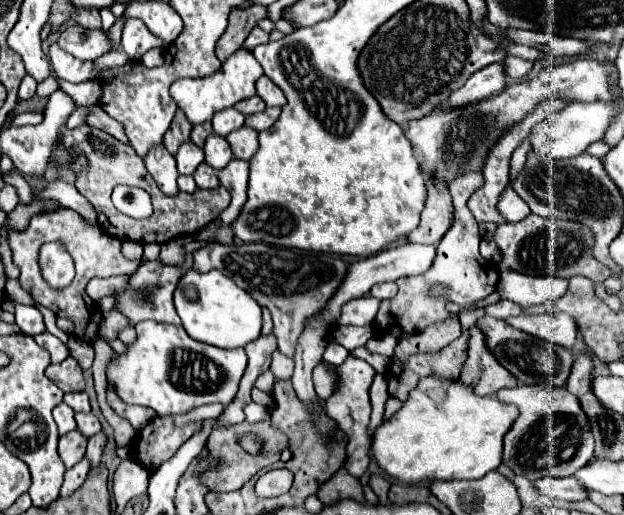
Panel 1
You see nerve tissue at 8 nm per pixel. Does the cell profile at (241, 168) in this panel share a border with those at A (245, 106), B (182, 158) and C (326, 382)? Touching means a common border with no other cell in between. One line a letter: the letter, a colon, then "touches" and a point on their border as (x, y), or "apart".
A: apart
B: apart
C: apart

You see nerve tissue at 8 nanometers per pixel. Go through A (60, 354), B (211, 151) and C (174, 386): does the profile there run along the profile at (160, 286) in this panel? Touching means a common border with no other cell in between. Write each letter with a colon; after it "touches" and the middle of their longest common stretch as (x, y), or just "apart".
A: apart
B: apart
C: touches (159, 322)

